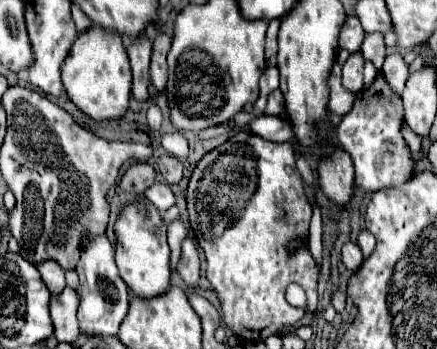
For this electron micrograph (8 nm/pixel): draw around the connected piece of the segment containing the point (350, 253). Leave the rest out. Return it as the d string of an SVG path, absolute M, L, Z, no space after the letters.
M346 242L344 246L342 246L342 262L344 262L344 266L348 268L348 270L356 270L360 264L362 264L362 252L360 252L360 248L358 248L358 244L354 244L354 242Z

